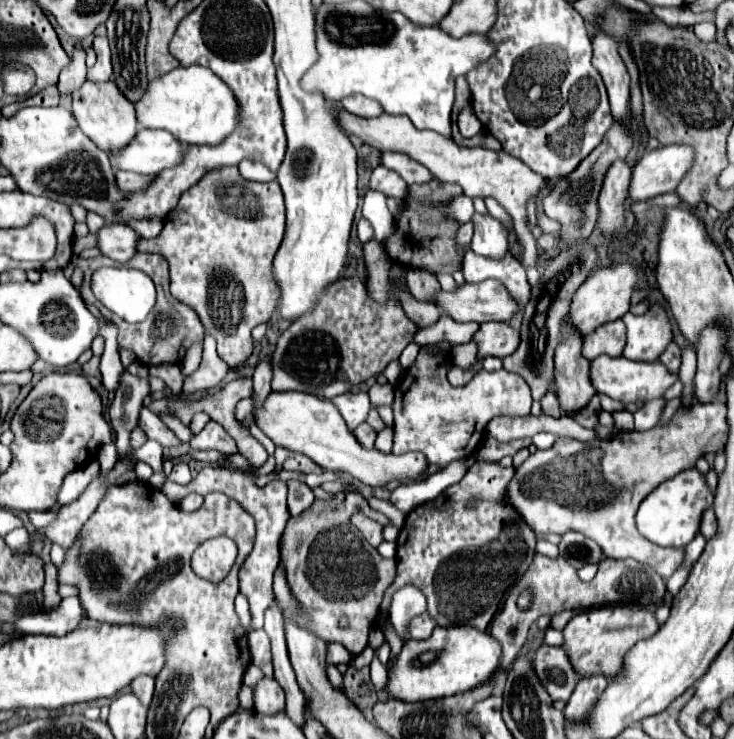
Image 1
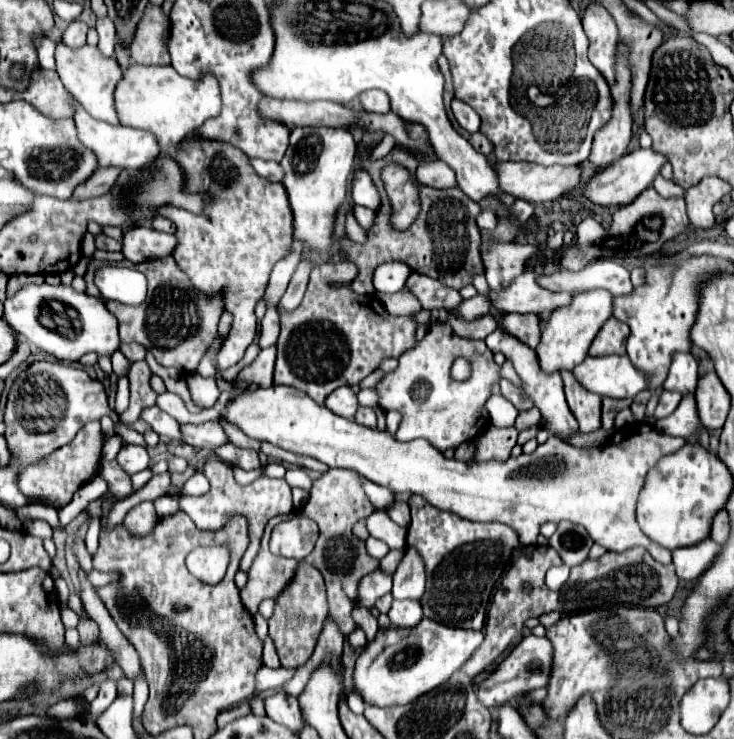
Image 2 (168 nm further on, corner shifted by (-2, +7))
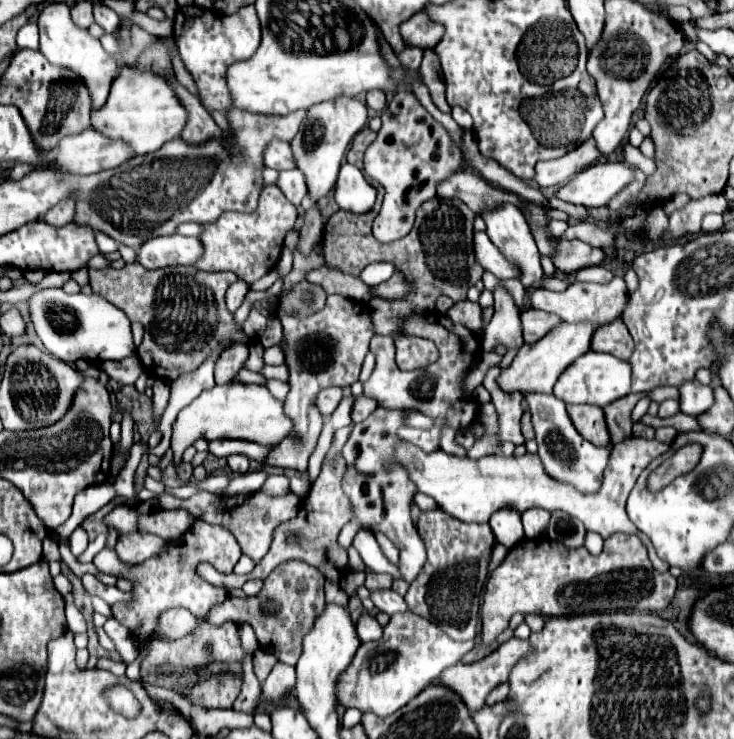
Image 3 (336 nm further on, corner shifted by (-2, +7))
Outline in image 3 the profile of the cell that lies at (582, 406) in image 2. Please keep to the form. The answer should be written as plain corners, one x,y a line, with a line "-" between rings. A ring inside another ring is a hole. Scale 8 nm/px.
588,404
568,406
568,414
570,414
574,428
578,428
578,432
586,440
590,440
592,444
598,444
598,446
610,446
612,444
602,408
588,406

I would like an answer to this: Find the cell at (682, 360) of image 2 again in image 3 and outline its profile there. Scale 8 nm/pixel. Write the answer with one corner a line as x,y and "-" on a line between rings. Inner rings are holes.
698,380
680,386
680,412
688,416
700,416
714,404
714,390
702,386

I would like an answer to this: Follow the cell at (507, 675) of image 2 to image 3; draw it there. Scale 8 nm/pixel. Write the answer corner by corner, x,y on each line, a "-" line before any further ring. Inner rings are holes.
510,638
508,642
500,644
492,654
488,654
486,658
474,662
474,664
454,664
454,668
446,668
446,672
442,672
442,676
438,676
440,684
446,684
446,688
450,688
454,694
462,696
462,702
466,704
466,708
470,708
470,712
476,712
484,706
486,696
490,694
492,688
496,688
502,682
508,682
508,674
514,668
514,664
524,658
530,650
528,640
518,640
518,638

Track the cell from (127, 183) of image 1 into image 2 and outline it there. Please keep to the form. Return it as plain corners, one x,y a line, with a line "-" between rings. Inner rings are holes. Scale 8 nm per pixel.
98,168
90,180
86,180
86,184
78,186
76,192
74,192
74,198
90,198
90,196
102,196
104,192
108,192
112,186
118,184
120,180
120,174
124,170
122,168

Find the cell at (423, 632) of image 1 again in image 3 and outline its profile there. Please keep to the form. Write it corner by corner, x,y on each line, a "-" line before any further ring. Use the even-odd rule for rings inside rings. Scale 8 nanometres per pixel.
372,590
370,592
370,598
374,602
374,606
380,610
380,612
386,612
386,614
396,614
396,612
404,612
408,606
404,602
404,598
400,594
396,594
394,590

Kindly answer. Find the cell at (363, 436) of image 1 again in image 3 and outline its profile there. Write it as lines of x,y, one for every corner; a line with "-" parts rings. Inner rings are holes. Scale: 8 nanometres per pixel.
356,396
354,398
354,406
352,406
352,422
354,424
358,424
358,422
362,422
362,420
366,420
374,410
376,410
376,406
378,406
378,402
374,400
374,398
370,398
370,396

